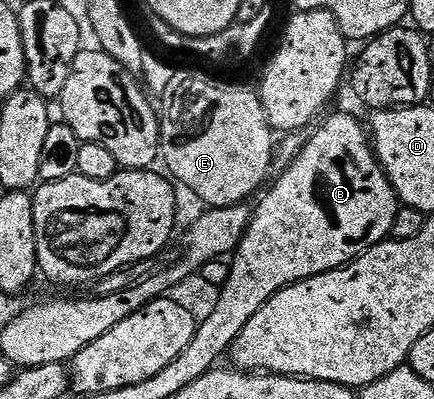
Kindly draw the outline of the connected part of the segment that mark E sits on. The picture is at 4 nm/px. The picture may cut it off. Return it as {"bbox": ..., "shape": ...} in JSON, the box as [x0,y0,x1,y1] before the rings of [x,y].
{"bbox":[159,67,275,209],"shape":[[[182,67],[176,70],[171,83],[163,87],[162,93],[165,94],[161,97],[161,105],[159,101],[159,157],[163,165],[165,161],[166,167],[169,168],[168,176],[178,186],[186,185],[199,200],[206,201],[204,204],[214,209],[248,202],[248,197],[266,184],[265,176],[268,175],[269,168],[272,170],[275,165],[275,131],[269,126],[260,96],[254,90],[252,93],[241,85],[224,85],[223,82],[212,81],[193,69]]]}

